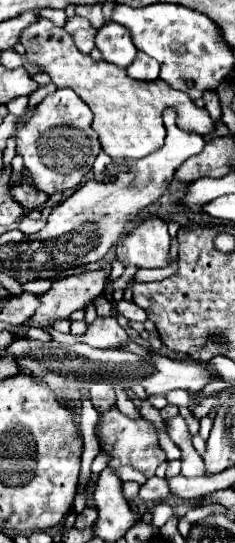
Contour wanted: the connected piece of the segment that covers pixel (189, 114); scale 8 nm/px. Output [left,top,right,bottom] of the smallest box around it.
[20,18,214,158]

